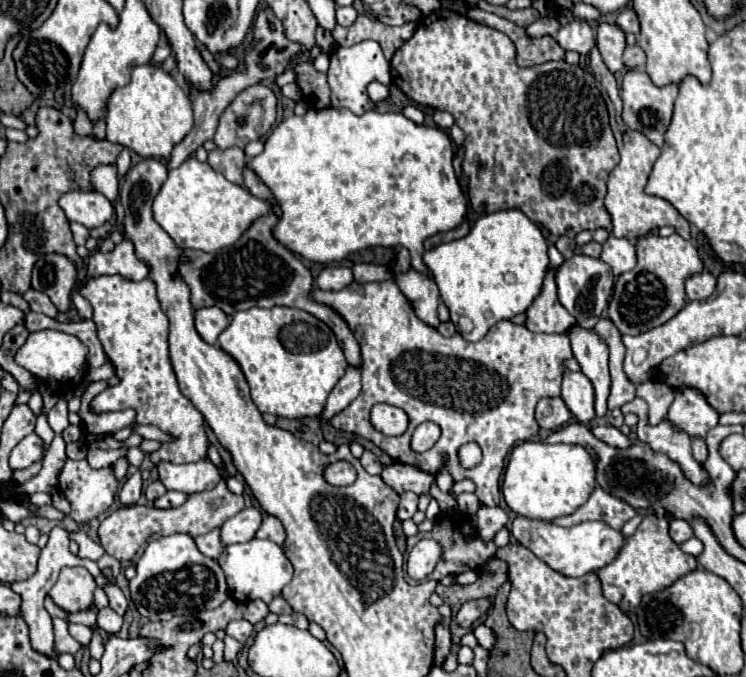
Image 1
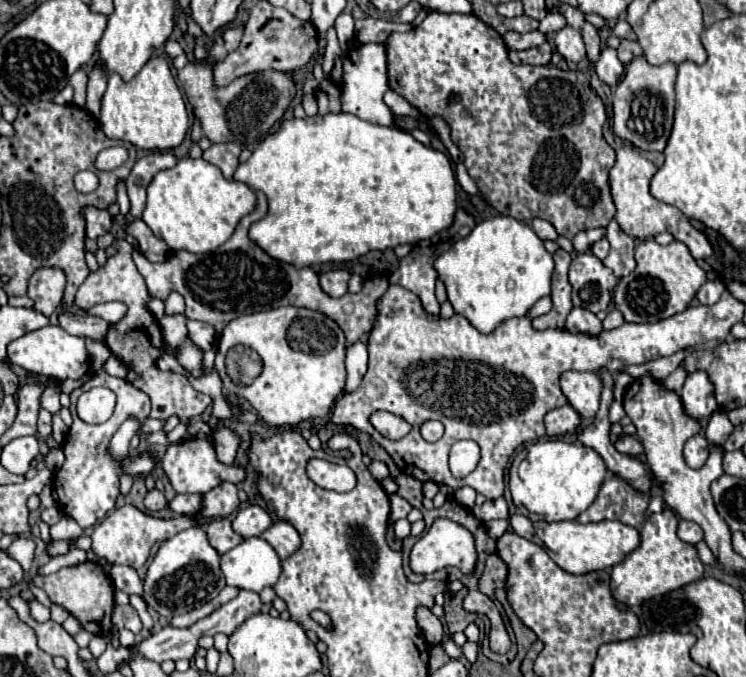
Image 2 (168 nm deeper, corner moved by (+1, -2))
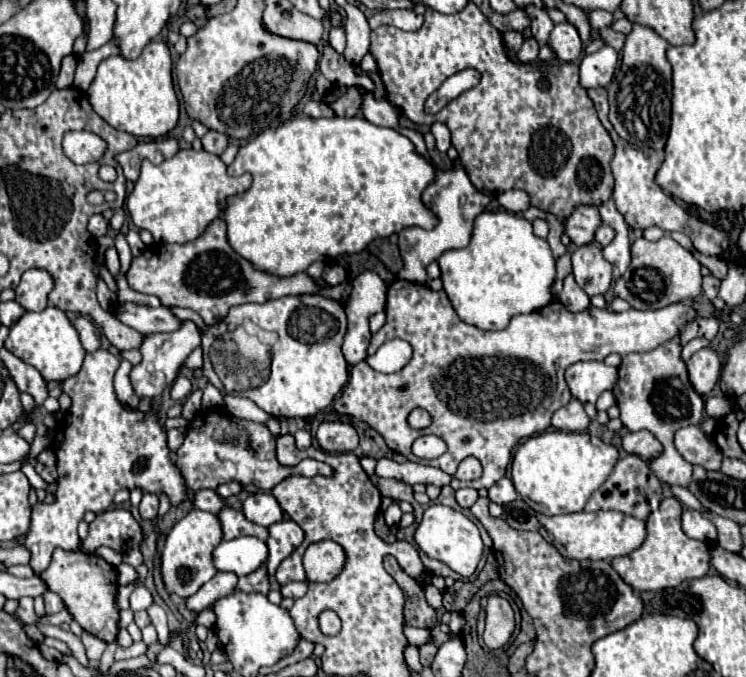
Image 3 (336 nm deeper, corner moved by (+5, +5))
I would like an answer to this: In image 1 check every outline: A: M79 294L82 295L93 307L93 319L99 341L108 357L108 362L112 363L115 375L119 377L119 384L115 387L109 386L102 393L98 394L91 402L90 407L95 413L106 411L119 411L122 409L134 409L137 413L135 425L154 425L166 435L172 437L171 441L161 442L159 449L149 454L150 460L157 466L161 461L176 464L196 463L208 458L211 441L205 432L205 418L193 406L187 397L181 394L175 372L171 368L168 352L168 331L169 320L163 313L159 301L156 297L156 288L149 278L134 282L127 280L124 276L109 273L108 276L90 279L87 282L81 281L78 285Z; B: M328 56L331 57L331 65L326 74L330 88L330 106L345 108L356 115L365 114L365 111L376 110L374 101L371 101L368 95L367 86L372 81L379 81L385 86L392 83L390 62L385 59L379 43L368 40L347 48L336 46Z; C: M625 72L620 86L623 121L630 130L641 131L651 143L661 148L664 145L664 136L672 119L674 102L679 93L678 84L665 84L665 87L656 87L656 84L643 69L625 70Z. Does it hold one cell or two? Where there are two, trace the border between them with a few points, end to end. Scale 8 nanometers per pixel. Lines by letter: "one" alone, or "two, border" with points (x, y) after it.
A: one
B: one
C: one

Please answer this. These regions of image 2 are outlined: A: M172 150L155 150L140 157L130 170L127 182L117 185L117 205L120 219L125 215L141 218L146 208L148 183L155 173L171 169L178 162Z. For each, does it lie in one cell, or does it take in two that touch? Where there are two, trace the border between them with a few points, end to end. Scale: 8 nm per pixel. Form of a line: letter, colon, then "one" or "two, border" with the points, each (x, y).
A: two, border (126, 183), (126, 193), (130, 203), (129, 214)

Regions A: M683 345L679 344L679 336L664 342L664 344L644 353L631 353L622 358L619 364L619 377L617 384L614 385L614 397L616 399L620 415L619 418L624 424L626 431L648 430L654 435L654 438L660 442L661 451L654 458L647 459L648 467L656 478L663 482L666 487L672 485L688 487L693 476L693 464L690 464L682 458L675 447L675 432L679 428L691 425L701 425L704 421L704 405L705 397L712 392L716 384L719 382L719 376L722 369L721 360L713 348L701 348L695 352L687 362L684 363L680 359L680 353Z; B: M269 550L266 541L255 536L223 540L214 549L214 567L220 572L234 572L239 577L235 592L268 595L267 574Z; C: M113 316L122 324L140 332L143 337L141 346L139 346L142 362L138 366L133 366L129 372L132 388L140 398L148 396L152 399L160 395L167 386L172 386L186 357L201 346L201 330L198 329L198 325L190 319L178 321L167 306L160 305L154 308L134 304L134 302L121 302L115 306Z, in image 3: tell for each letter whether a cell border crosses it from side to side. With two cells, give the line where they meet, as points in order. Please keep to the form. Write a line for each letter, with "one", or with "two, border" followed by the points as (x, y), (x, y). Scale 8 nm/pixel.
A: two, border (685, 363), (688, 380), (693, 389), (703, 398)
B: two, border (266, 563), (254, 572), (239, 577)
C: two, border (181, 321), (175, 329), (166, 332), (155, 331), (147, 333), (143, 337)

